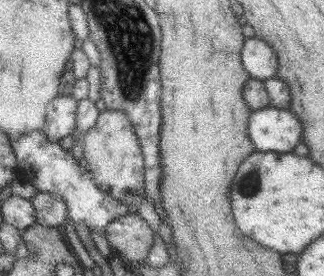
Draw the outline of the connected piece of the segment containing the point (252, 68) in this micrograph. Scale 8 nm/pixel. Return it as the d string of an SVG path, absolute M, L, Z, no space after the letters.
M259 38L245 40L241 58L243 58L243 66L251 78L264 81L276 76L278 56L275 54L275 50L271 50L271 46L265 44L263 40L259 40Z

